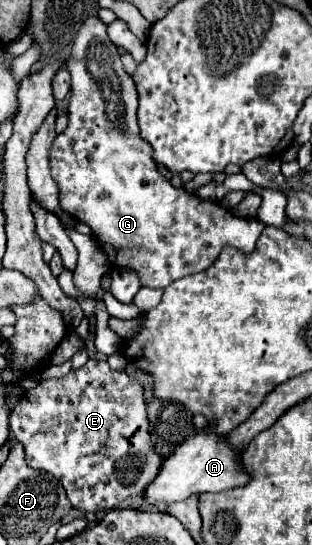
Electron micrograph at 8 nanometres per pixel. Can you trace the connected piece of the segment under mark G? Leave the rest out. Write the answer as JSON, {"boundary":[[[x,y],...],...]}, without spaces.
{"boundary":[[[85,16],[65,68],[71,74],[71,98],[67,110],[69,126],[49,148],[51,176],[59,188],[61,208],[93,230],[93,238],[113,268],[129,268],[137,272],[141,276],[141,286],[165,288],[173,280],[209,268],[227,246],[237,248],[243,254],[253,252],[265,224],[257,218],[237,216],[215,200],[205,202],[199,196],[189,194],[185,188],[175,188],[159,172],[153,160],[153,150],[139,134],[137,88],[133,78],[123,70],[117,46],[107,36],[107,24],[97,16]]]}

